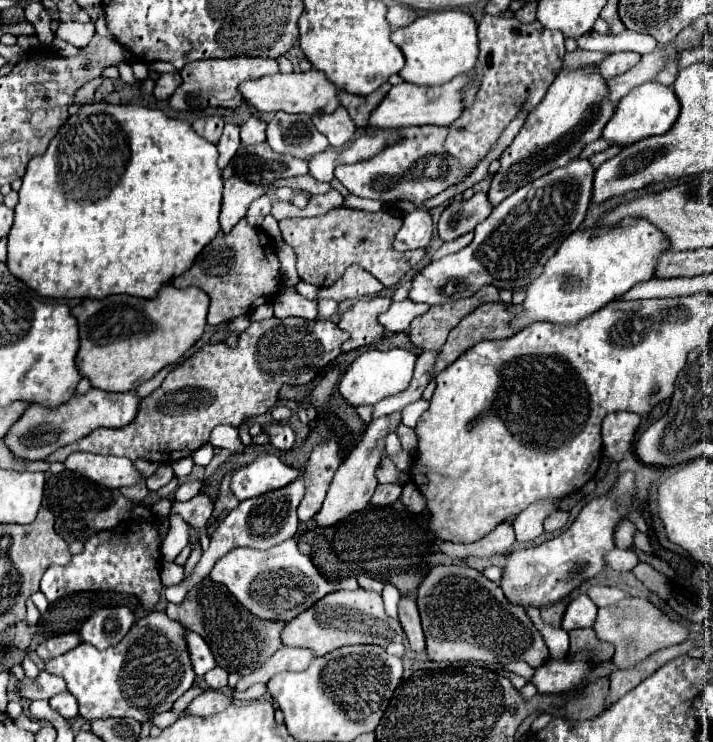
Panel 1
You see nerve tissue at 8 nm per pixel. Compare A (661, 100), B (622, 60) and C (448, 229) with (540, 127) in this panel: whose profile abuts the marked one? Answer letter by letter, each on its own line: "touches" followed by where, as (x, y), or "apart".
A: touches (607, 122)
B: touches (600, 72)
C: touches (489, 200)

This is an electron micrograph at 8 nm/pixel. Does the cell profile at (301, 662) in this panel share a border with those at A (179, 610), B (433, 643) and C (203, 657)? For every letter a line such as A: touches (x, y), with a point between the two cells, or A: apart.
A: touches (263, 664)
B: apart
C: apart

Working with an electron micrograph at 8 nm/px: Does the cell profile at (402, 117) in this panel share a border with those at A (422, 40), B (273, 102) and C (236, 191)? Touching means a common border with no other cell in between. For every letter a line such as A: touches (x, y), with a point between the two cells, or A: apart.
A: touches (437, 84)
B: apart
C: apart

